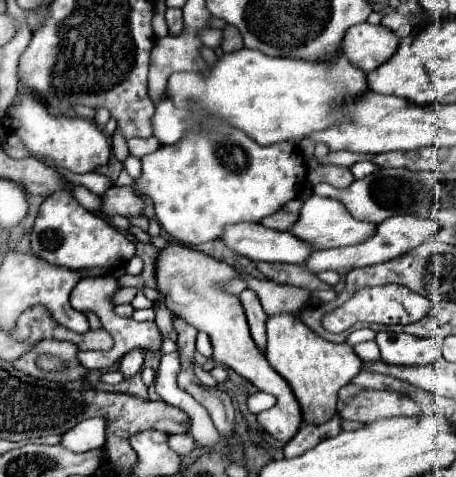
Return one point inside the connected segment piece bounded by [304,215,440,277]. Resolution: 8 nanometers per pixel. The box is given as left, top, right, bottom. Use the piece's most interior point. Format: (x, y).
(398, 235)

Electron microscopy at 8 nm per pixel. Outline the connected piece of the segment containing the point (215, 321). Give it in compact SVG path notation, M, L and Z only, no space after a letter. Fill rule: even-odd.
M168 243L164 249L158 251L158 259L156 259L156 283L158 283L158 291L162 291L164 295L164 303L168 311L174 317L184 319L198 331L208 333L212 341L212 349L214 349L214 359L218 363L234 369L240 377L256 385L260 391L272 393L278 399L272 409L260 415L258 423L274 439L288 443L302 423L302 411L298 409L298 401L290 385L282 381L282 377L278 377L274 369L270 369L270 363L254 345L238 295L230 295L224 291L224 285L236 279L238 275L240 273L228 263L218 261L192 247L184 247L180 243Z

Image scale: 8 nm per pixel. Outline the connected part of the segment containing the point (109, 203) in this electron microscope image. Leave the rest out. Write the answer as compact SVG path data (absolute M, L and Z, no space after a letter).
M110 187L102 197L102 213L106 217L124 215L124 217L138 217L142 215L144 201L140 195L134 193L132 187Z

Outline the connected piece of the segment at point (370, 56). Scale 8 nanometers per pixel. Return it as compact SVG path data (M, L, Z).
M360 23L346 31L342 51L354 67L370 73L394 55L398 43L398 35L388 27Z

